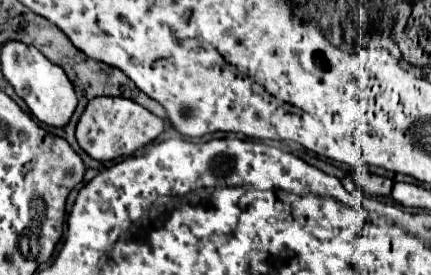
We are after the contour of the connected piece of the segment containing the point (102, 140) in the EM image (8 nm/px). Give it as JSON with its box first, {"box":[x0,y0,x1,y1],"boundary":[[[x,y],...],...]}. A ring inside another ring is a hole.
{"box":[76,97,164,161],"boundary":[[[96,97],[88,103],[76,127],[78,145],[96,161],[112,161],[118,157],[128,157],[136,149],[148,145],[164,131],[164,121],[132,99],[124,97]]]}

